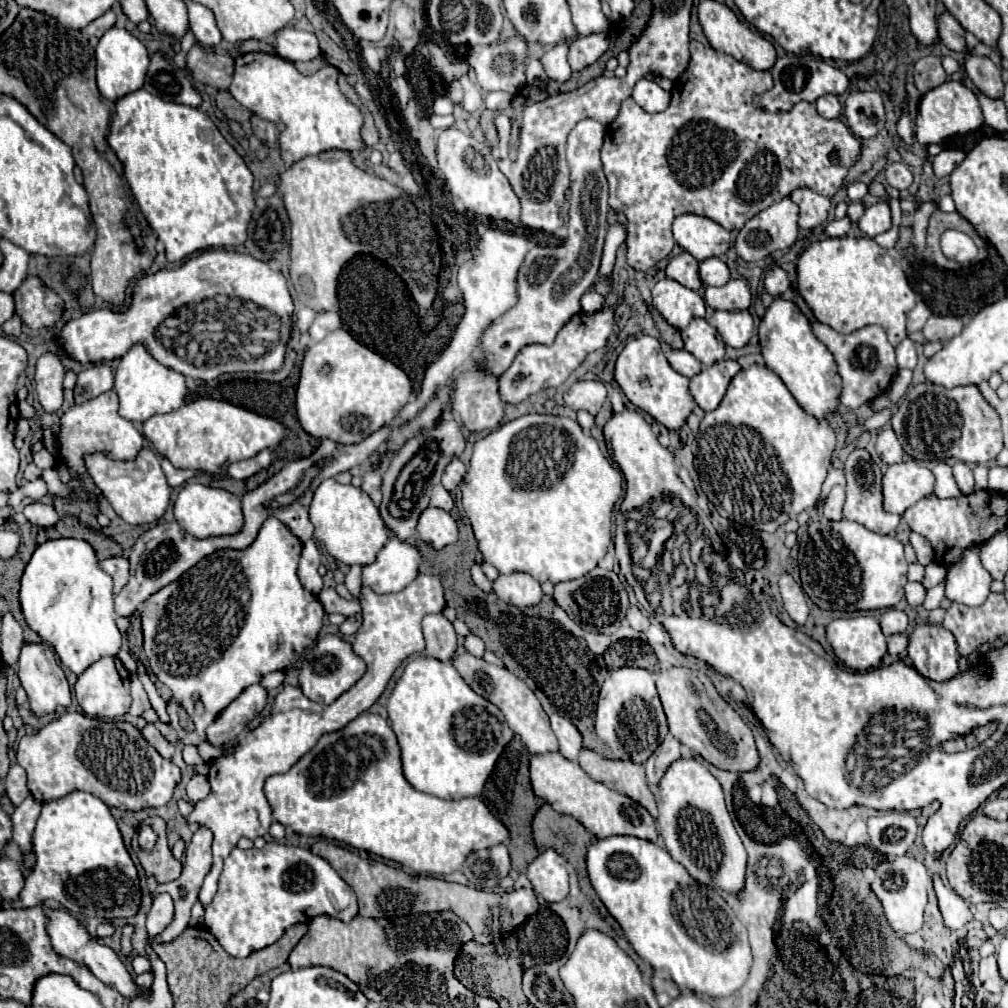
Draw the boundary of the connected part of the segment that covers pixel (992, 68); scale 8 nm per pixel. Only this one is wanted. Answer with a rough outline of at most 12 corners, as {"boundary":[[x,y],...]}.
{"boundary":[[964,52],[964,70],[986,96],[1004,92],[1000,68],[988,56]]}

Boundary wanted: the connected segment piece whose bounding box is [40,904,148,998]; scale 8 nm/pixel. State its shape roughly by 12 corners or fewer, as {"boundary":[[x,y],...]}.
{"boundary":[[40,904],[56,954],[88,966],[98,980],[136,998],[134,984],[110,946],[64,908]]}

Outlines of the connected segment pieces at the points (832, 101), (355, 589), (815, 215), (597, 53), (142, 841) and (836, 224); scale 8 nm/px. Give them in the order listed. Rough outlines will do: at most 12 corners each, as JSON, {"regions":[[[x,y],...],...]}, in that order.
{"regions":[[[834,94],[816,100],[818,114],[824,118],[838,118],[842,104]],[[362,566],[346,574],[346,588],[358,596],[362,586]],[[798,188],[790,200],[800,208],[798,226],[826,222],[830,198]],[[604,32],[568,44],[568,64],[578,72],[608,50]],[[152,828],[138,830],[142,850],[156,846],[156,832]],[[845,216],[833,220],[825,228],[829,237],[845,235],[852,222]]]}

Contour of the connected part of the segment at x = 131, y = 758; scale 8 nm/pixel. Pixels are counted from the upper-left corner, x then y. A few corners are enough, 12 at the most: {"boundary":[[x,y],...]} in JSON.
{"boundary":[[66,712],[16,752],[38,802],[168,804],[180,768],[130,722]]}

